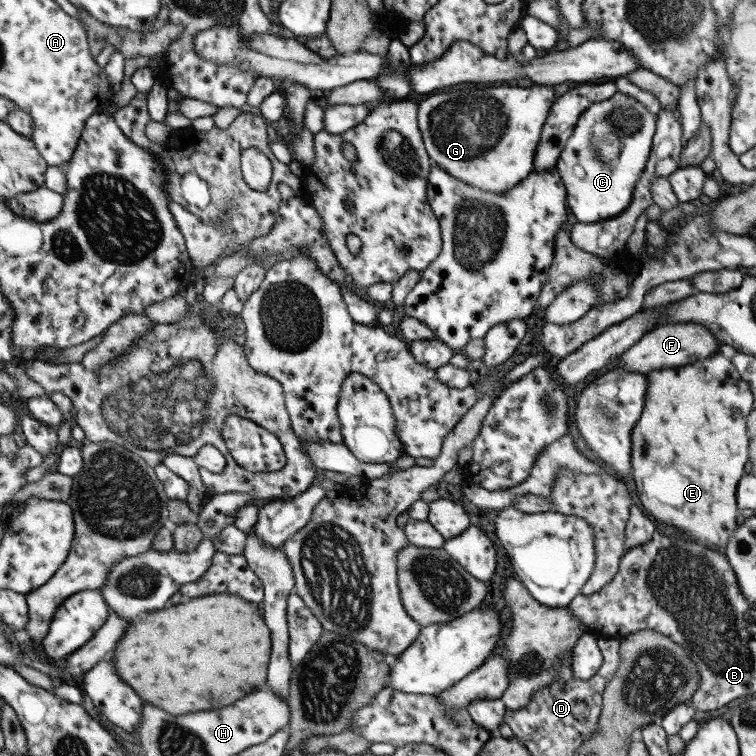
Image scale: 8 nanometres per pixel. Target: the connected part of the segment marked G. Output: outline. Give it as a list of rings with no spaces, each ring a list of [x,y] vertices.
[[[490,86],[468,92],[430,94],[418,105],[418,125],[432,164],[468,186],[502,194],[534,170],[534,154],[554,104],[553,86]]]

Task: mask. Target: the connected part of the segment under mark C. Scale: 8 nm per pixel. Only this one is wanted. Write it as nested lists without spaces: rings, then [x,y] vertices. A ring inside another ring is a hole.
[[[616,91],[610,98],[591,104],[578,119],[572,135],[563,146],[562,153],[557,162],[557,170],[566,186],[566,202],[568,211],[578,223],[601,223],[603,220],[613,219],[615,216],[626,212],[634,198],[636,183],[644,174],[648,158],[651,154],[651,140],[656,130],[657,118],[639,103],[634,97]],[[618,137],[620,137],[620,152],[610,162],[602,160],[600,146],[596,140],[606,140],[616,146],[618,150]]]

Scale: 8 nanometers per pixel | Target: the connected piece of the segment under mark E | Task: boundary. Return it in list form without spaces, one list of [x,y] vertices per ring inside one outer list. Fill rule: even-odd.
[[[715,352],[712,356],[704,360],[696,360],[692,364],[682,365],[674,368],[661,368],[644,374],[649,379],[649,388],[644,397],[644,411],[639,416],[631,432],[631,473],[634,478],[634,486],[640,498],[640,504],[643,504],[644,510],[654,516],[656,520],[666,524],[666,526],[677,526],[684,530],[686,534],[692,536],[691,541],[702,543],[709,549],[724,553],[728,539],[731,534],[739,527],[738,525],[738,507],[737,507],[737,488],[740,479],[744,474],[744,466],[749,460],[749,436],[747,433],[747,416],[753,410],[753,394],[749,384],[742,380],[740,373],[736,370],[734,363],[726,359],[720,352]],[[733,408],[738,408],[742,414],[734,414]]]

